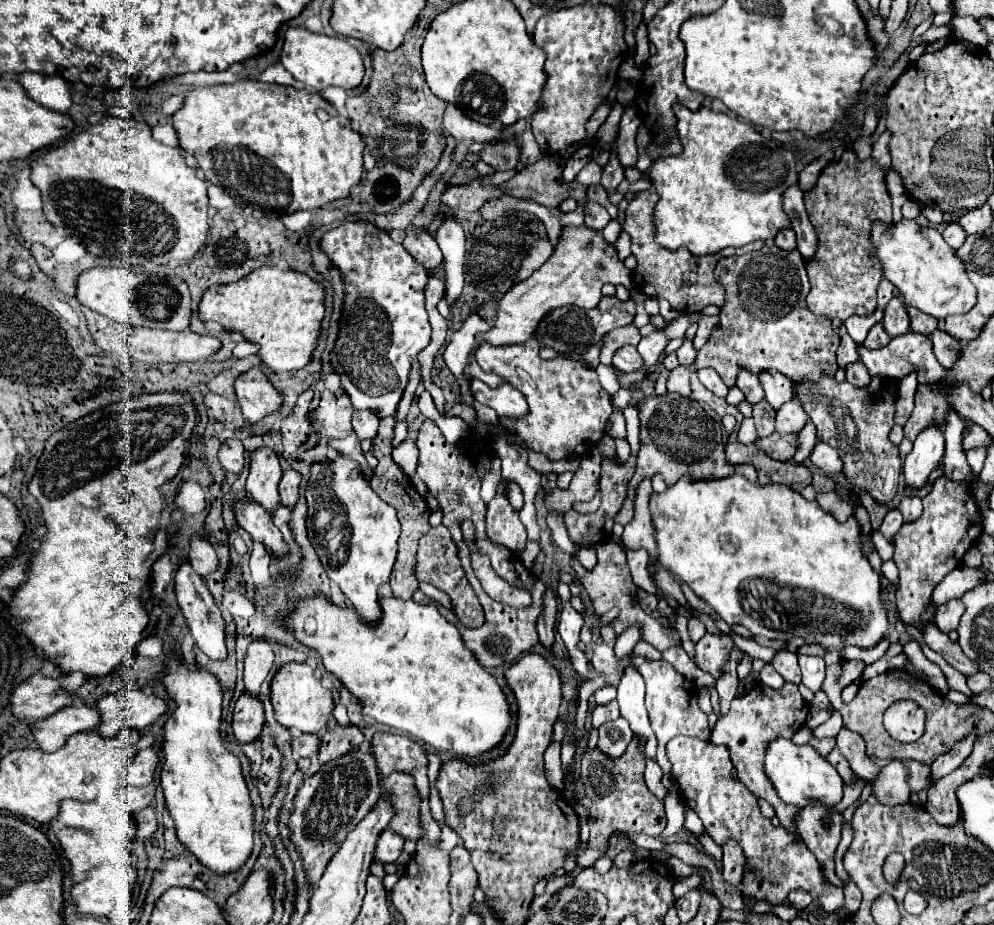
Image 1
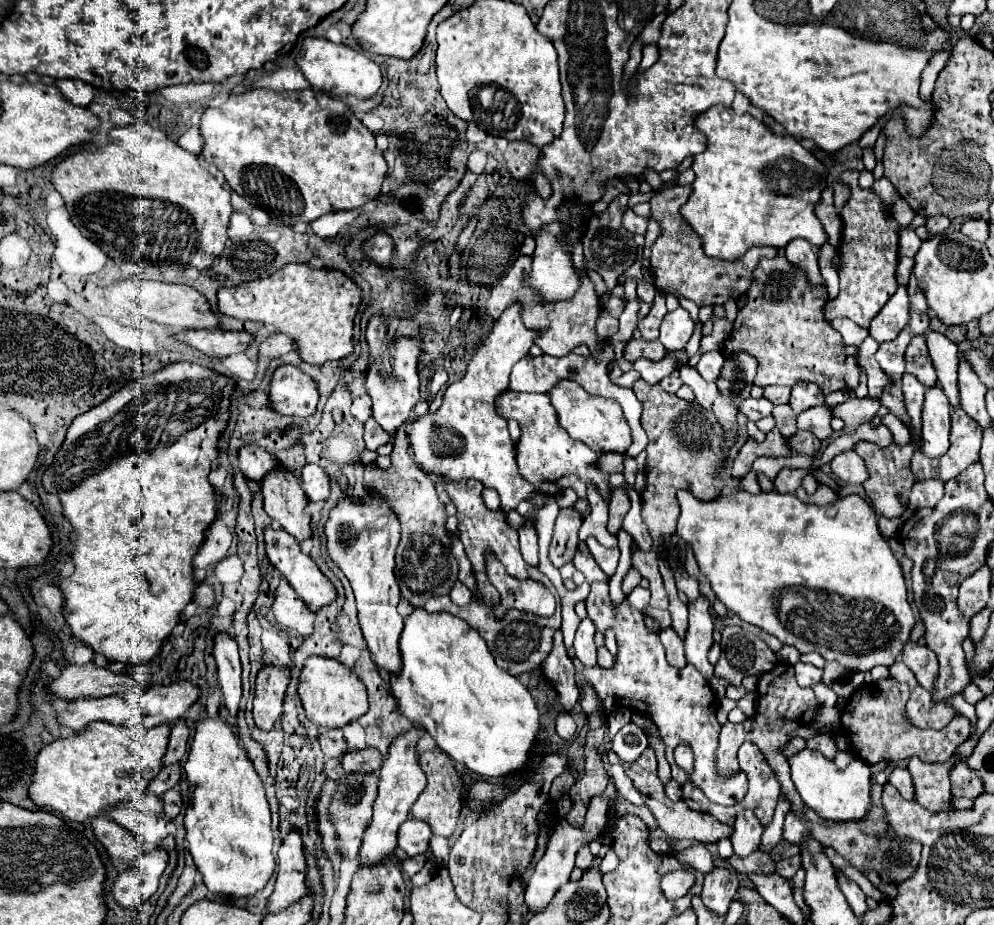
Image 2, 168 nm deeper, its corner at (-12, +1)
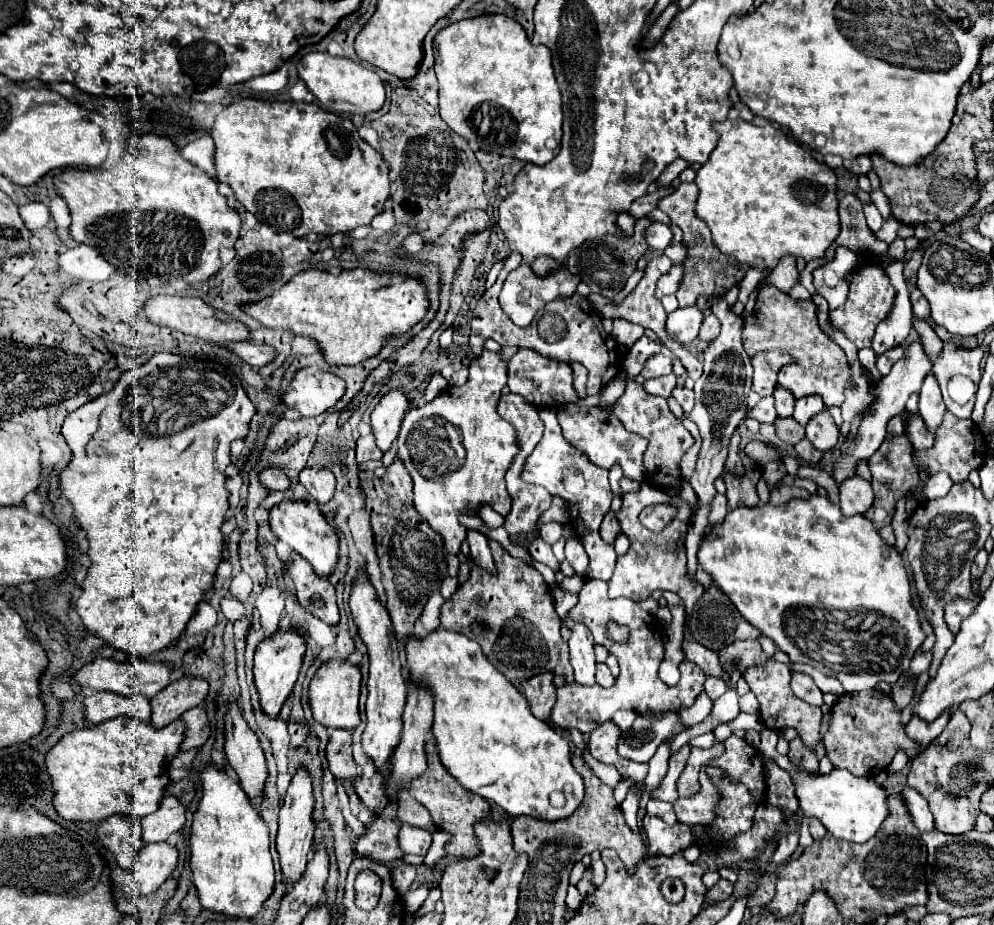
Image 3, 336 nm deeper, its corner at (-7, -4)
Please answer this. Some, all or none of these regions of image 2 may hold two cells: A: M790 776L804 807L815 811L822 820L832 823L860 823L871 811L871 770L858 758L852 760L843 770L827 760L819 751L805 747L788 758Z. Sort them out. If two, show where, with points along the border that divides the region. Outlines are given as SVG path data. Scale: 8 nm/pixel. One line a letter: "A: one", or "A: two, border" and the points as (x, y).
A: one

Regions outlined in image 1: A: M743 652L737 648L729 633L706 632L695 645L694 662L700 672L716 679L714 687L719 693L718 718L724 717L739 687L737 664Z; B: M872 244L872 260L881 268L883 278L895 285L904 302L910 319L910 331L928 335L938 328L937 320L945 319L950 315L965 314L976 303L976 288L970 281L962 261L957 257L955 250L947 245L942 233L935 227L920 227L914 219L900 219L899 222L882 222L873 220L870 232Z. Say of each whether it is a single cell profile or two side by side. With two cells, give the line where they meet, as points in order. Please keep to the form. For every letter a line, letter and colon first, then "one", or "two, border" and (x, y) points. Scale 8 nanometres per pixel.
A: two, border (736, 646), (722, 670), (722, 675), (716, 680)
B: two, border (906, 306), (914, 306), (937, 319)

